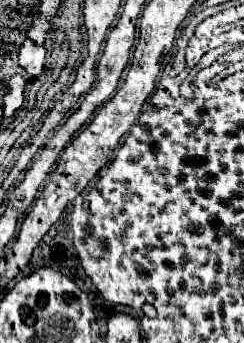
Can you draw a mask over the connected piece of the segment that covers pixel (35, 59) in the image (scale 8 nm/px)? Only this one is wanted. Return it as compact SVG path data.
M25 40L19 48L19 66L29 74L29 76L39 76L43 70L43 62L45 62L45 48L37 46L29 40Z

